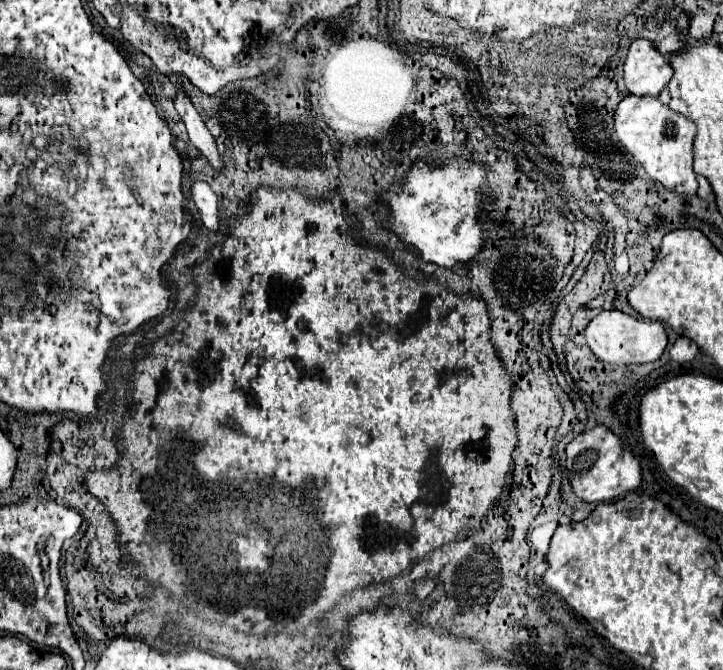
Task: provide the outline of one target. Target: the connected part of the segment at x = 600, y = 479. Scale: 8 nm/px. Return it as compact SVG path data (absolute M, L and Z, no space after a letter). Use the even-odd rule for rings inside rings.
M596 425L590 431L580 433L566 445L568 479L574 493L590 503L606 503L624 497L634 491L642 481L642 467L622 439L606 425ZM572 465L572 467L570 467Z

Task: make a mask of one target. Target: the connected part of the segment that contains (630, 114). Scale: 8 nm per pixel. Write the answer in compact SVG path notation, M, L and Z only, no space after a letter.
M628 95L616 107L614 127L618 139L628 147L634 159L642 163L650 177L660 181L668 191L676 191L680 195L696 195L698 181L692 169L696 125L688 117L672 111L668 105L662 105L658 97Z

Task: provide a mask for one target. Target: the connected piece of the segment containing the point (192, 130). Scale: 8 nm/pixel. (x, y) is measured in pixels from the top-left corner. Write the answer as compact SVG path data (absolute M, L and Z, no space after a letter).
M178 87L178 95L174 99L176 103L176 111L180 113L184 125L186 125L186 131L188 131L188 137L192 141L192 145L208 159L208 163L214 167L214 169L224 169L224 163L220 159L220 153L216 149L216 141L214 137L210 135L210 131L206 129L200 113L194 109L194 105L190 103L190 99L182 93L182 89Z

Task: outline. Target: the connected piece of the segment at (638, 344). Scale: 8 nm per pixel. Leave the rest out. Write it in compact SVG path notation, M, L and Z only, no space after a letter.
M606 309L588 323L586 341L592 353L600 361L606 361L612 365L630 365L630 363L650 363L660 359L668 345L668 335L660 321L634 319L618 309Z

